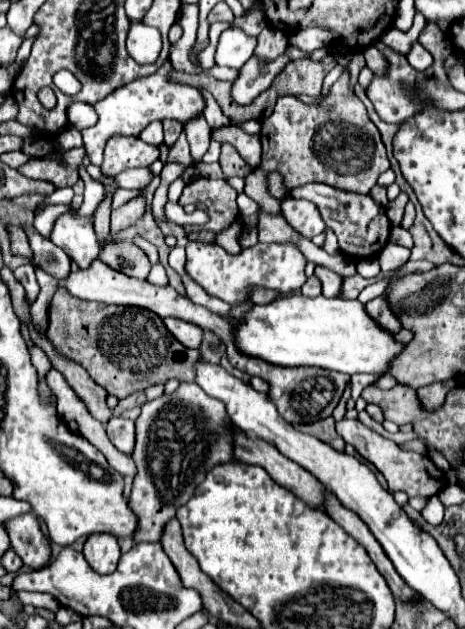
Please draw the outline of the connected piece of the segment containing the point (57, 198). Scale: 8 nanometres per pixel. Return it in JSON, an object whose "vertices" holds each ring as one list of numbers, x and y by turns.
{"vertices":[[58,188,58,190,54,190,50,196,46,196,40,204,38,204,38,208,34,210,34,212,40,212,40,210,44,210,46,206,52,206,52,204,70,204,72,202,72,188]]}

